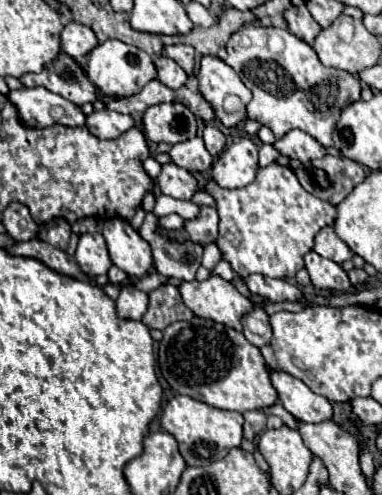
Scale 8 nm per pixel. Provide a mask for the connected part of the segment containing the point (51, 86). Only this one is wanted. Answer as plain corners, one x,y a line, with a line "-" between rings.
61,52
53,62
45,64
39,74
23,74
19,80
25,86
45,86
47,90
61,94
77,106
83,106
85,102
95,102
99,98
93,82
65,52

